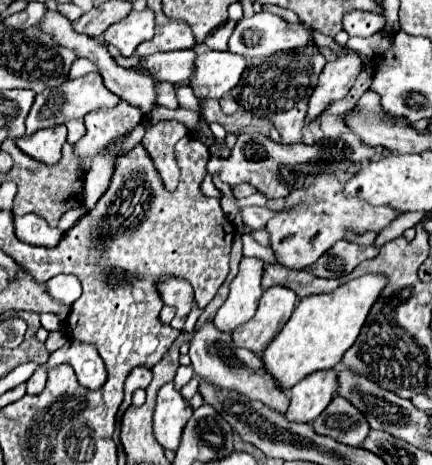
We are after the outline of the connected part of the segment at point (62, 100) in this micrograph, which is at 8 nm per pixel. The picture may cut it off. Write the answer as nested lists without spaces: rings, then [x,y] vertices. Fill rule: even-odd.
[[[96,72],[76,78],[76,80],[66,80],[60,88],[48,88],[36,96],[32,110],[28,114],[28,120],[26,120],[26,134],[30,136],[40,128],[50,128],[50,126],[66,124],[68,120],[74,120],[74,118],[84,118],[88,112],[94,112],[100,108],[114,108],[118,102],[120,98],[102,84],[100,74]]]

